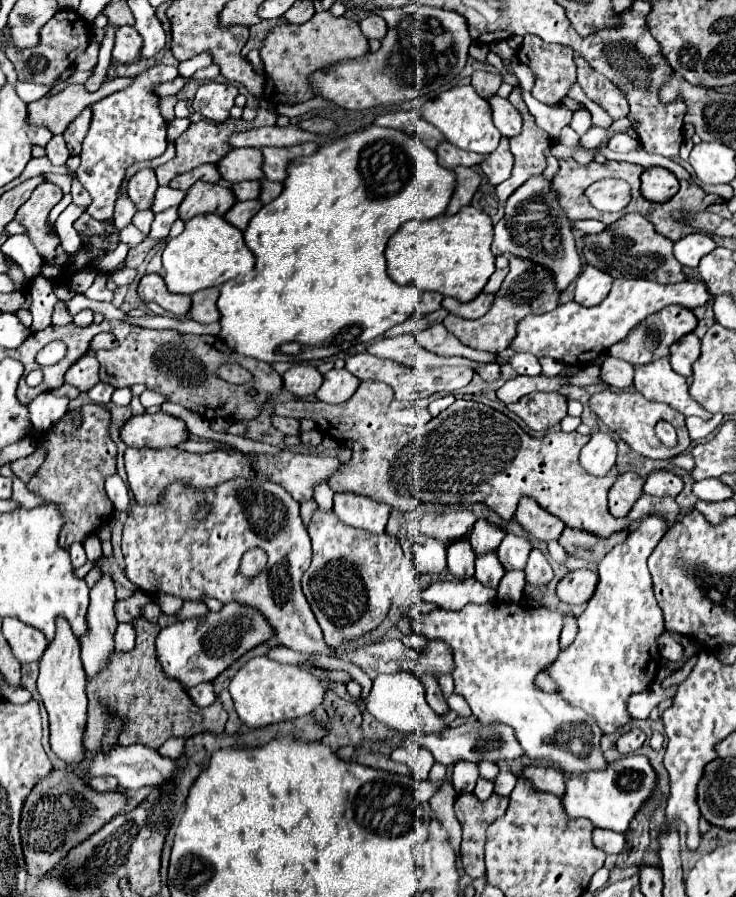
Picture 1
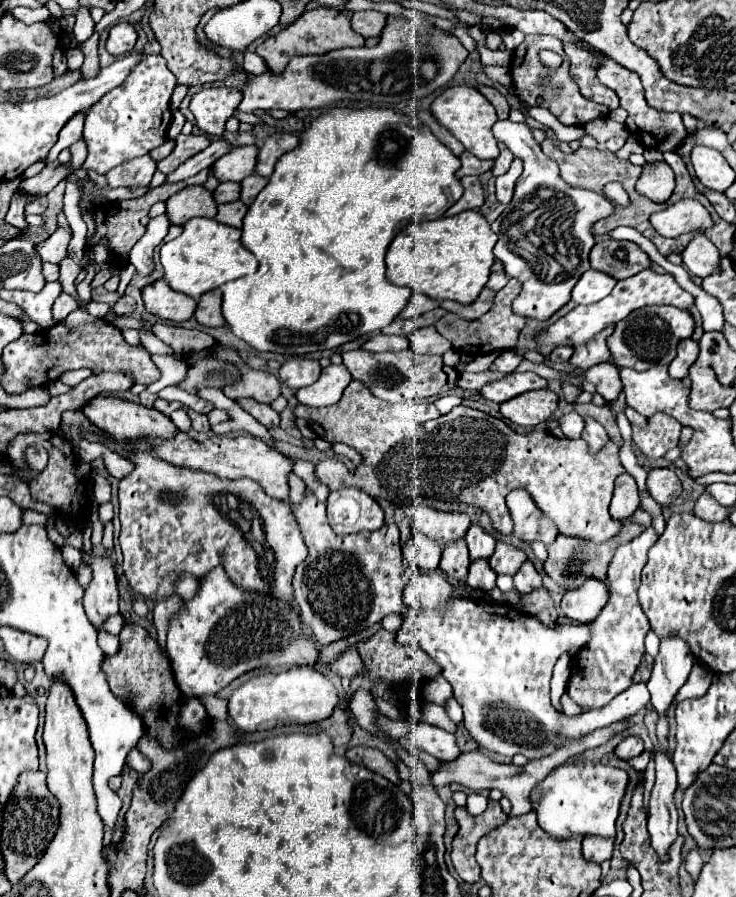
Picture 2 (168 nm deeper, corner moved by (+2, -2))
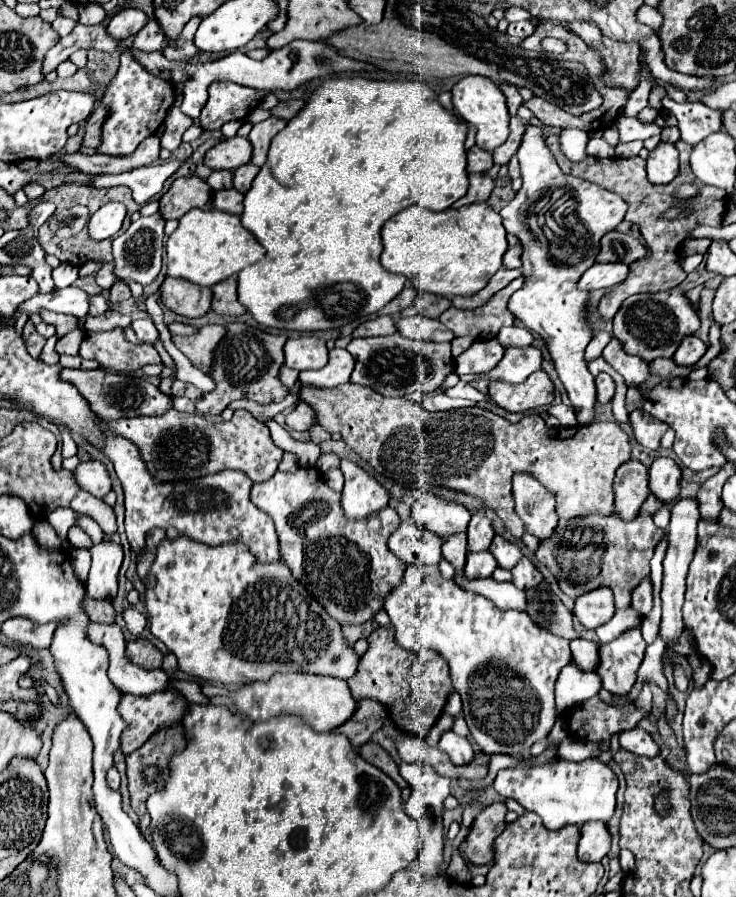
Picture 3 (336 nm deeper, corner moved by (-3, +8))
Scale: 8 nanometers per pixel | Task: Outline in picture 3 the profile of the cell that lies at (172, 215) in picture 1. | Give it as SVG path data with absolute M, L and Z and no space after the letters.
M160 214L140 218L130 224L130 228L120 234L114 242L114 274L124 280L136 280L142 286L150 284L158 272L160 272L160 262L162 262L162 250L164 250L164 218Z

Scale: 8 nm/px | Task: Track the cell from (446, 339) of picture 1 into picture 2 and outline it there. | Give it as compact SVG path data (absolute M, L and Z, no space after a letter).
M433 326L419 328L417 332L413 332L409 336L409 342L411 342L411 348L417 354L437 354L437 356L443 356L447 350L451 350L449 340L445 340Z

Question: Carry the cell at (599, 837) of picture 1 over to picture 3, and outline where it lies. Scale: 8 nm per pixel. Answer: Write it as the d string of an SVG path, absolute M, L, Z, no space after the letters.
M586 822L580 828L580 844L578 844L578 858L584 862L600 862L612 844L612 836L604 822Z

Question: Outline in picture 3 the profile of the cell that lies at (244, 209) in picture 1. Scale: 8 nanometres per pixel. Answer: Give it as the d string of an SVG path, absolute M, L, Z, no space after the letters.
M232 188L232 190L218 190L218 192L214 192L212 204L214 204L216 210L240 216L242 214L242 200L244 200L244 194Z

